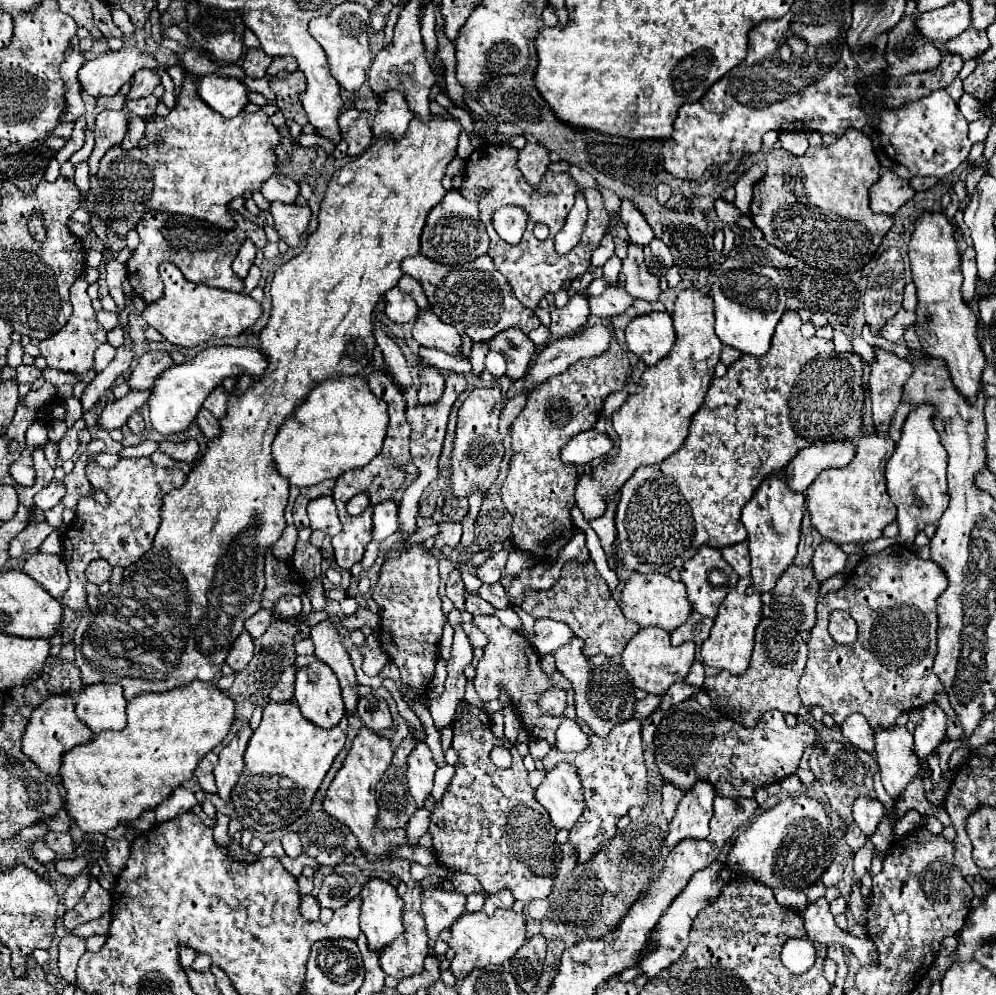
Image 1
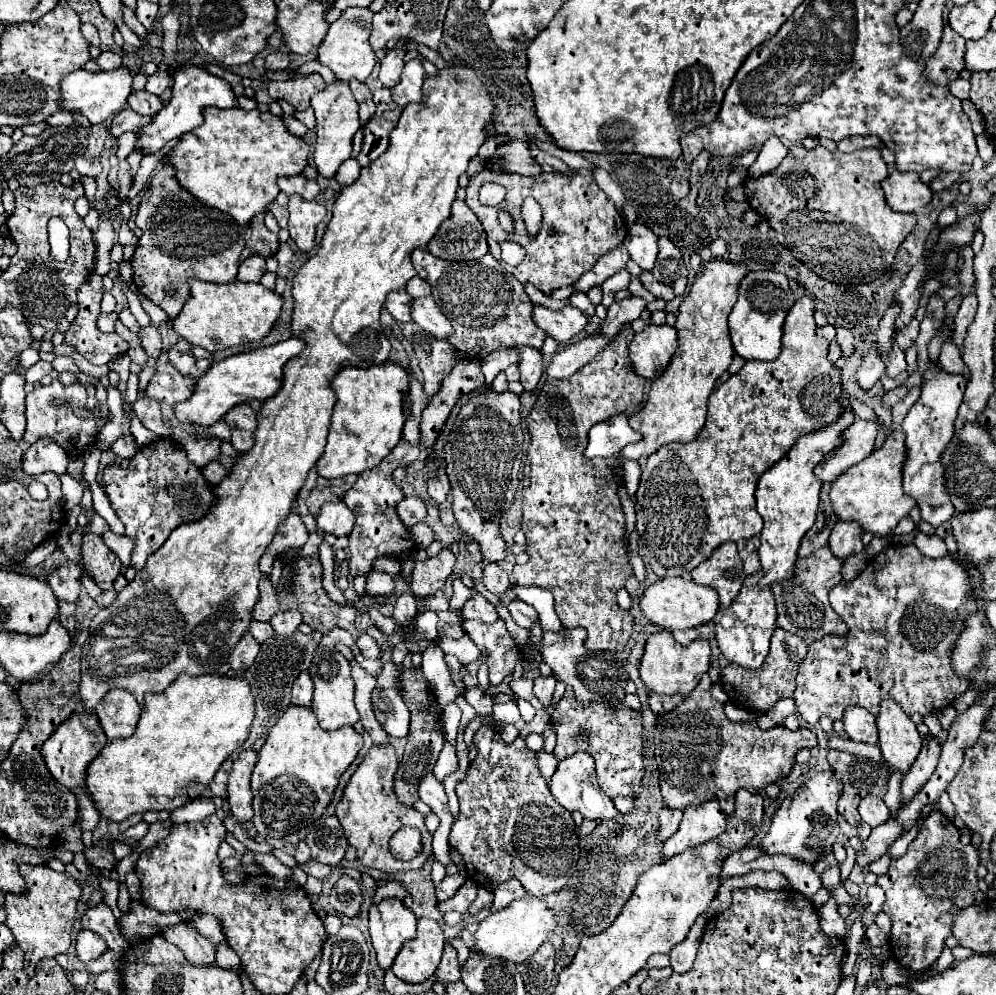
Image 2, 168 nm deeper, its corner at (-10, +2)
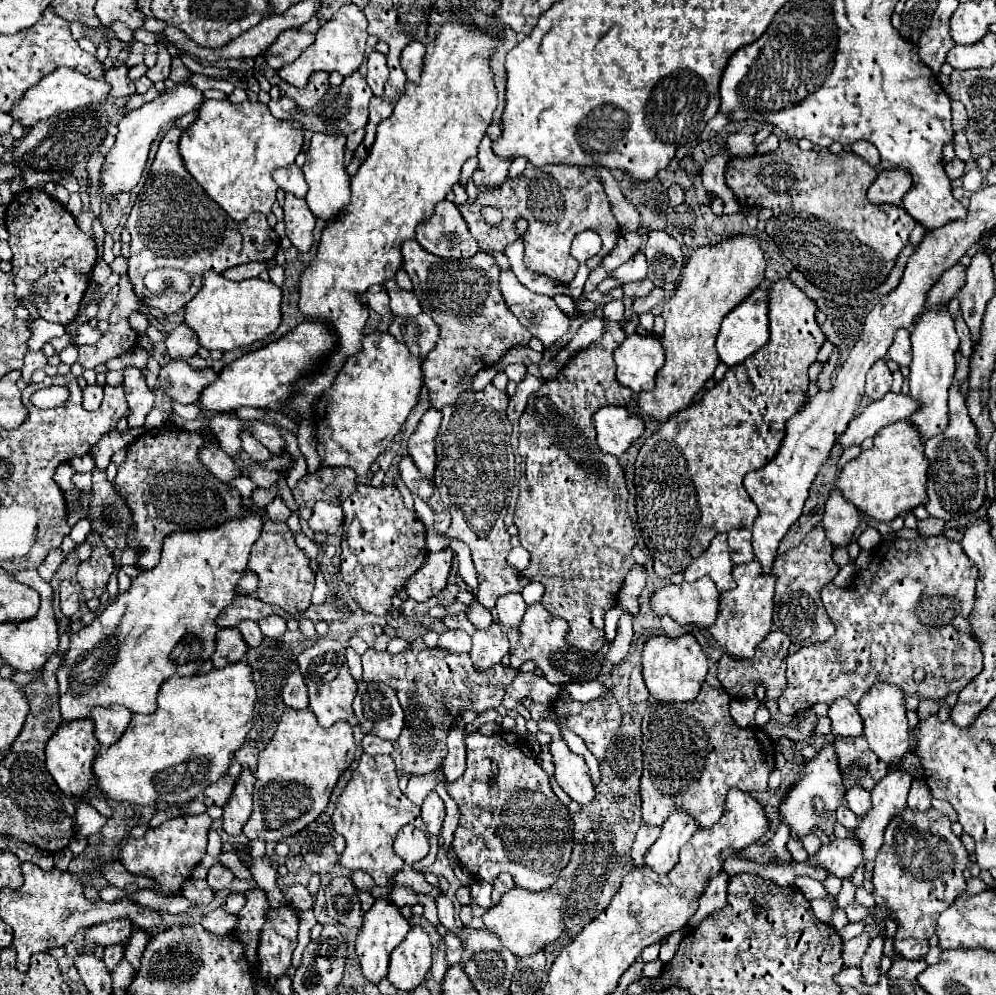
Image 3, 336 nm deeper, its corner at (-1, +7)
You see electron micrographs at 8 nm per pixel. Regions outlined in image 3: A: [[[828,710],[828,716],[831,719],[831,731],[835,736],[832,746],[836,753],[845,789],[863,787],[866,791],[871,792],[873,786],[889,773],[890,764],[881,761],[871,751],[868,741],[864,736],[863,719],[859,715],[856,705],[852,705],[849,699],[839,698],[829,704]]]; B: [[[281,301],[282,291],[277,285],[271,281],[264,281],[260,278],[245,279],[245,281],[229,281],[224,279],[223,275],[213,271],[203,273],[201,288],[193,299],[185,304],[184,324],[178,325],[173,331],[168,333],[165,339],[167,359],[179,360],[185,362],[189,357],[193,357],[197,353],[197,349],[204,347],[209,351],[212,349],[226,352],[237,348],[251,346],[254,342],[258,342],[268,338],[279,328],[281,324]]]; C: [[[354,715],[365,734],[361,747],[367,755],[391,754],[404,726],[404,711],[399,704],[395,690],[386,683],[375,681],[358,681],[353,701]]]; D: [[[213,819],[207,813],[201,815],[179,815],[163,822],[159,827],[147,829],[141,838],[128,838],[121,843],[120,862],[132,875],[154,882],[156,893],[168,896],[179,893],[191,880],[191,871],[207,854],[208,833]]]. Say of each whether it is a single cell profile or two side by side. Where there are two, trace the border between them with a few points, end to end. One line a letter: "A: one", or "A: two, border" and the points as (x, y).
A: two, border (863, 736), (837, 736), (835, 738)
B: two, border (183, 324), (194, 333), (200, 345)
C: two, border (365, 734), (376, 734), (392, 742)
D: one

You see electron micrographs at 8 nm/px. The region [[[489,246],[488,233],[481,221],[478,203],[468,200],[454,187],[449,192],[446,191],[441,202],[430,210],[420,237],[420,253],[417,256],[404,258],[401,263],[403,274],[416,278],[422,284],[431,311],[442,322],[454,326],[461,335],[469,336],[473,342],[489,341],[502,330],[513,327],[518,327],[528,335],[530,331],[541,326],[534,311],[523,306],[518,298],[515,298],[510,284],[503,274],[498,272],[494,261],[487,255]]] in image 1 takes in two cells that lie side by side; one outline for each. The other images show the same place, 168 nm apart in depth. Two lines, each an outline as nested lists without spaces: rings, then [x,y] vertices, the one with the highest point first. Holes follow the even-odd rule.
[[[455,187],[430,210],[420,237],[420,253],[442,264],[457,265],[472,262],[488,253],[490,241],[486,226],[479,215],[478,203],[468,200]]]
[[[423,254],[402,260],[403,274],[416,278],[430,302],[431,311],[446,324],[454,326],[461,335],[466,334],[473,342],[489,341],[496,334],[518,327],[527,335],[541,326],[534,311],[523,306],[515,298],[510,284],[498,272],[494,261],[488,255],[479,256],[466,264],[449,265],[434,262]]]

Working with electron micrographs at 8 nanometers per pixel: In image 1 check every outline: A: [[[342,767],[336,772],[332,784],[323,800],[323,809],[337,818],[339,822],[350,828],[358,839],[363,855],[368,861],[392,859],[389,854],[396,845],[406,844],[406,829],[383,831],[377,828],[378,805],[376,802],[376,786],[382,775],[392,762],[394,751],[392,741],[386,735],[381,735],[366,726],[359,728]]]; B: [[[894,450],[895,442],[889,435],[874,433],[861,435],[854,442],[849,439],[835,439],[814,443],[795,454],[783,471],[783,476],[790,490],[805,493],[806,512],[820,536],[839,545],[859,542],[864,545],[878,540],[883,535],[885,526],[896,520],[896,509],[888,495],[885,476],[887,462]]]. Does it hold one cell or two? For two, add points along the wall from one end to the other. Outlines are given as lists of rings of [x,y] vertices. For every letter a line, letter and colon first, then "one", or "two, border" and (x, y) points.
A: one
B: two, border (854, 442), (854, 455), (849, 462), (841, 467), (824, 469), (806, 487), (805, 492)

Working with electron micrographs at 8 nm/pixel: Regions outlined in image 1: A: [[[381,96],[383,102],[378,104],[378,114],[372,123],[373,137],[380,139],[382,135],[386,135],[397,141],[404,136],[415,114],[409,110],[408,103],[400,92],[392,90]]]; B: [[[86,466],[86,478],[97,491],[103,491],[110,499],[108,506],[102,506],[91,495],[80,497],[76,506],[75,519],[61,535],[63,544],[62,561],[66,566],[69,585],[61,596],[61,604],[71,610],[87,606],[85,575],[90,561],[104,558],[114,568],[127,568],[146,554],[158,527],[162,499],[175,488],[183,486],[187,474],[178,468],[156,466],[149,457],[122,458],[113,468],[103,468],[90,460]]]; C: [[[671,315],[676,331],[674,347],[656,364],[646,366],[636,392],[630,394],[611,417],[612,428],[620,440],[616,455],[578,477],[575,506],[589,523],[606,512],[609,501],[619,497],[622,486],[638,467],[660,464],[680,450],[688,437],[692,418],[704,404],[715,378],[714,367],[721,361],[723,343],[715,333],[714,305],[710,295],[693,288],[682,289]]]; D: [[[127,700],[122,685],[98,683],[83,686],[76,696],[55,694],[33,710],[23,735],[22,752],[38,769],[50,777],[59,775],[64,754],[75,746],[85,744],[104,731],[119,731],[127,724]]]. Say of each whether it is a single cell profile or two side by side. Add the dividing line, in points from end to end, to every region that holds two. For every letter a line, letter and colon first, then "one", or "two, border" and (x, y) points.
A: one
B: one
C: one
D: two, border (75, 696), (75, 713), (93, 734)

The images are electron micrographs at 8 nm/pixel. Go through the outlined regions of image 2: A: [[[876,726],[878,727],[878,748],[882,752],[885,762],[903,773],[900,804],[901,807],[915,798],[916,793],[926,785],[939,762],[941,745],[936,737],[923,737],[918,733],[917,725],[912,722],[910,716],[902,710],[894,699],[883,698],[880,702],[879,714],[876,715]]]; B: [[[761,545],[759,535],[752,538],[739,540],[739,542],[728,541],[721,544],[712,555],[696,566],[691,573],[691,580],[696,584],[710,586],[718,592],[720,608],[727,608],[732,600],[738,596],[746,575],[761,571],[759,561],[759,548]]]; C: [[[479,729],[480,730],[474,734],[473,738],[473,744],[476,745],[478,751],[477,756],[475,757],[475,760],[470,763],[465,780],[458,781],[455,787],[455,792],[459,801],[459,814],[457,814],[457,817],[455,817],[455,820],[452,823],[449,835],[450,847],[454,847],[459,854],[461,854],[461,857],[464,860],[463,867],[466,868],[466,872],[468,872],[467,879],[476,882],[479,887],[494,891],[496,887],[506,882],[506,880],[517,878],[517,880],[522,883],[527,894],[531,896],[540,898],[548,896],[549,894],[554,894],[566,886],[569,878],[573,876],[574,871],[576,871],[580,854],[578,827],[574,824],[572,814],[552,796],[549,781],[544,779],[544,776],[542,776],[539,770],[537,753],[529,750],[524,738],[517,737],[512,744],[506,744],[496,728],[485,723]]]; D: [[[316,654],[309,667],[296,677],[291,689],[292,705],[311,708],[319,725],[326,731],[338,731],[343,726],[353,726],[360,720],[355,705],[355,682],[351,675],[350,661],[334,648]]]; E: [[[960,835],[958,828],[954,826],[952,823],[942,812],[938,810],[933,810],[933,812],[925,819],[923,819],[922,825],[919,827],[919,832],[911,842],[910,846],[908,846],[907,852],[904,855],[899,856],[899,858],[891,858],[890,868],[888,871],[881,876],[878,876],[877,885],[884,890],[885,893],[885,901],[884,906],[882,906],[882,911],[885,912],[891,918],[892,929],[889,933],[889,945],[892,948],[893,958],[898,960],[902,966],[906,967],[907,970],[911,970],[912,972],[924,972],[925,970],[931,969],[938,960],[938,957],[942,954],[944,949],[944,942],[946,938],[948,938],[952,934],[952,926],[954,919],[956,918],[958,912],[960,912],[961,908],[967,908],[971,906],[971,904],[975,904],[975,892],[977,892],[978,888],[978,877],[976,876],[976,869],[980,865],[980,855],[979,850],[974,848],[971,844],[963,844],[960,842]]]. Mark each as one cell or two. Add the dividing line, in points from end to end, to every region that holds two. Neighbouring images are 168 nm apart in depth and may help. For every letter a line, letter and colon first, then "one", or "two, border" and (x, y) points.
A: two, border (924, 741), (914, 762), (903, 773)
B: two, border (737, 542), (736, 550), (742, 562), (742, 570), (747, 574)
C: one
D: two, border (309, 671), (314, 687), (311, 707)
E: one

